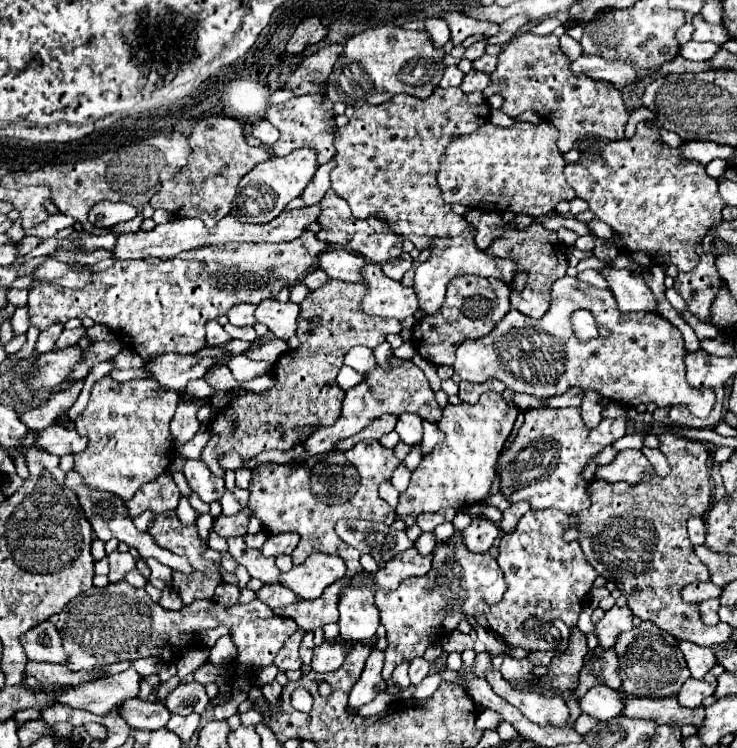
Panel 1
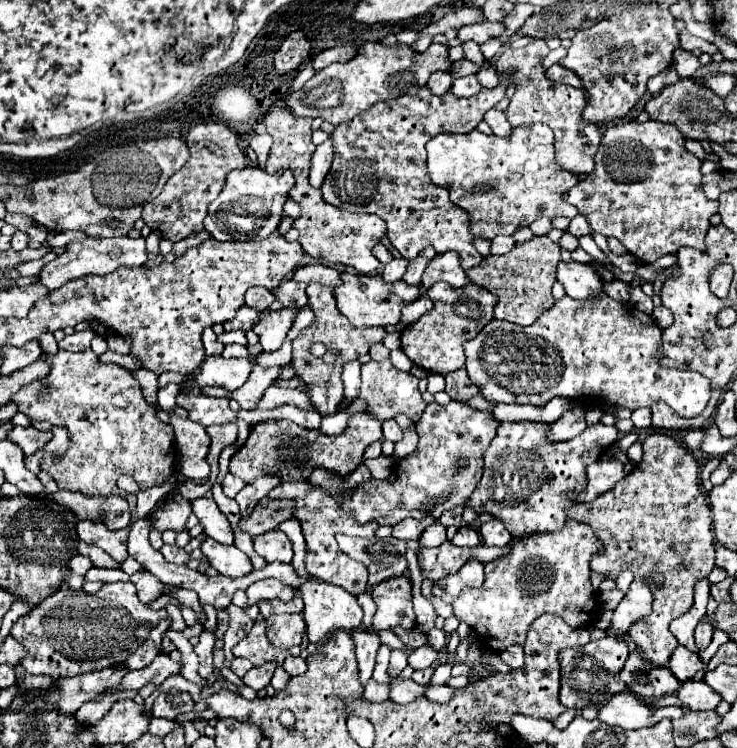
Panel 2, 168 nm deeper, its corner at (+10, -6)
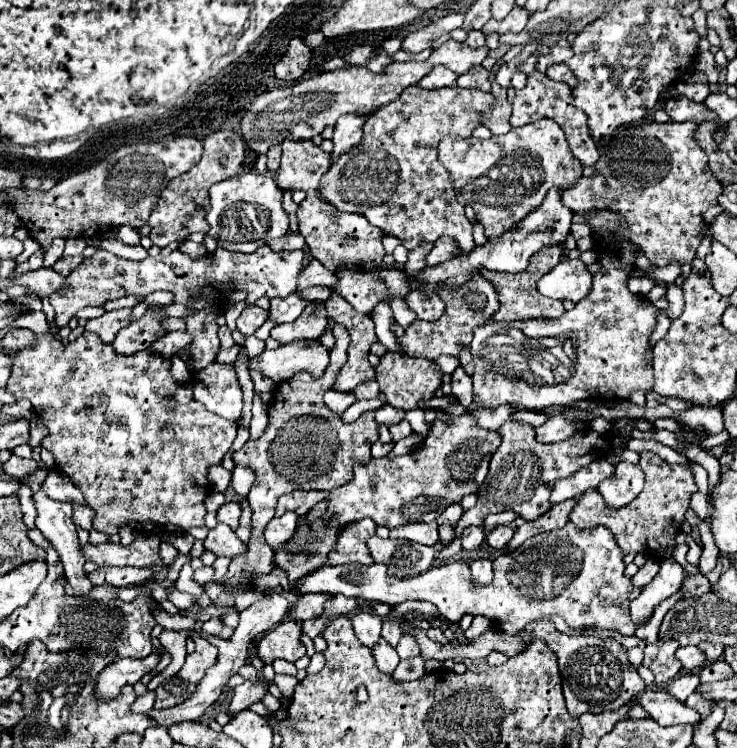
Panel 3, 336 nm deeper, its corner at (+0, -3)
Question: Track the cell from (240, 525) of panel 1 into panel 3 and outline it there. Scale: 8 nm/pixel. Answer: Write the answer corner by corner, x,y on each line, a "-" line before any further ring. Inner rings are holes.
292,492
292,494
284,494
280,496
278,504
276,504
276,516
284,516
286,512
296,512
298,516
304,516
316,502
320,502
324,496
328,496
326,492

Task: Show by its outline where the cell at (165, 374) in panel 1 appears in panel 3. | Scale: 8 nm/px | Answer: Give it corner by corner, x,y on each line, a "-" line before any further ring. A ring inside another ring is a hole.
298,340
296,344
280,346
276,350
264,350
256,358
248,358
248,368
262,372
262,376
272,378
280,384
280,380
288,380
300,370
308,370
312,376
322,376
328,366
328,348
320,342

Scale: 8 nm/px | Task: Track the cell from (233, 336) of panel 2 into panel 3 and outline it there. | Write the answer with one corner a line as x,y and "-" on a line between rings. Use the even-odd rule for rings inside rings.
244,336
244,348
246,348
248,356
254,358
254,356
258,356
264,350
264,342
258,340
256,336

